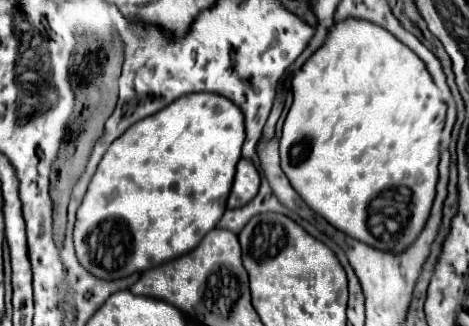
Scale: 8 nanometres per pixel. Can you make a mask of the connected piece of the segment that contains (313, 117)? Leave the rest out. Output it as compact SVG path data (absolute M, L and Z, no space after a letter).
M358 19L332 25L324 45L296 71L294 103L282 127L280 165L304 203L338 231L388 251L406 249L422 231L436 195L446 103L424 61L386 29Z

